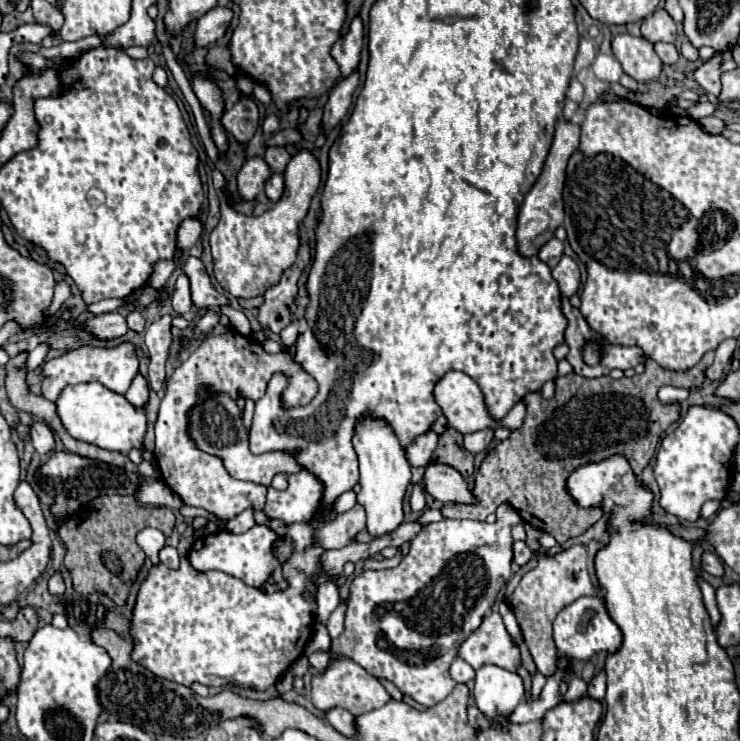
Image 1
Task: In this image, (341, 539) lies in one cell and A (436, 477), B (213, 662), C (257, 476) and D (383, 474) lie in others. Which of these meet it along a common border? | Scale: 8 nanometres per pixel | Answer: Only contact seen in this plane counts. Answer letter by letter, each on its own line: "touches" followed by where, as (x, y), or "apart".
A: apart
B: touches (312, 541)
C: apart
D: touches (365, 513)

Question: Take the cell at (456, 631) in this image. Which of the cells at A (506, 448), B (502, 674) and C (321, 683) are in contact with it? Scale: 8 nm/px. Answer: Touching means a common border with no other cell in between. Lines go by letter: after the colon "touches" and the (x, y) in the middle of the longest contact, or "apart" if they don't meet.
A: touches (513, 507)
B: apart
C: touches (359, 665)

